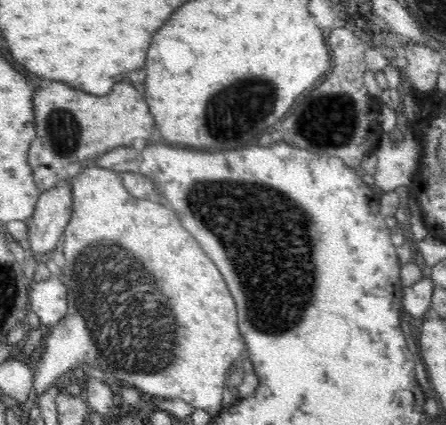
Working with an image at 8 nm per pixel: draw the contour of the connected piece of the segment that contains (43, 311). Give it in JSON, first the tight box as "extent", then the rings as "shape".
{"extent":[28,276,70,328],"shape":[[[54,276],[43,282],[34,282],[29,288],[28,297],[32,311],[48,328],[58,325],[70,310],[68,289],[62,279]]]}

